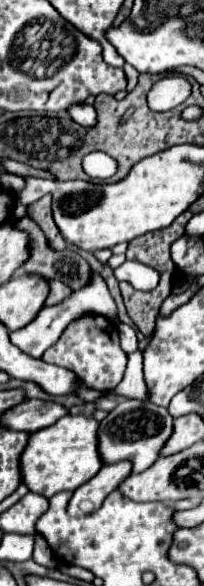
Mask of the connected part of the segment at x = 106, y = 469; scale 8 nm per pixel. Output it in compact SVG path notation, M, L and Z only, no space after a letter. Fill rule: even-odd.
M117 462L117 464L105 464L95 478L79 486L69 500L67 512L71 516L81 516L81 514L91 514L99 510L107 494L117 490L125 478L131 476L133 464L131 462Z

